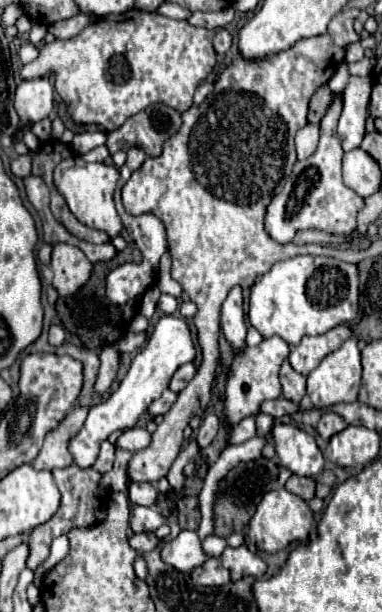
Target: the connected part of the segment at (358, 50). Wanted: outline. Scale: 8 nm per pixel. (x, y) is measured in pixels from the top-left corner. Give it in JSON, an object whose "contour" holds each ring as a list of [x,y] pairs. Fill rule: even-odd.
{"contour":[[[351,43],[347,47],[347,53],[345,53],[345,61],[347,63],[353,63],[353,61],[361,61],[365,55],[365,49],[361,47],[361,43]]]}

